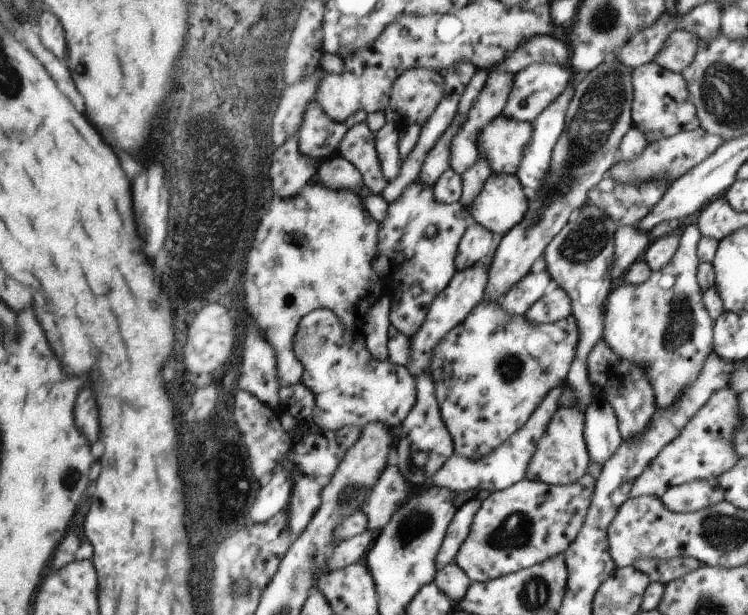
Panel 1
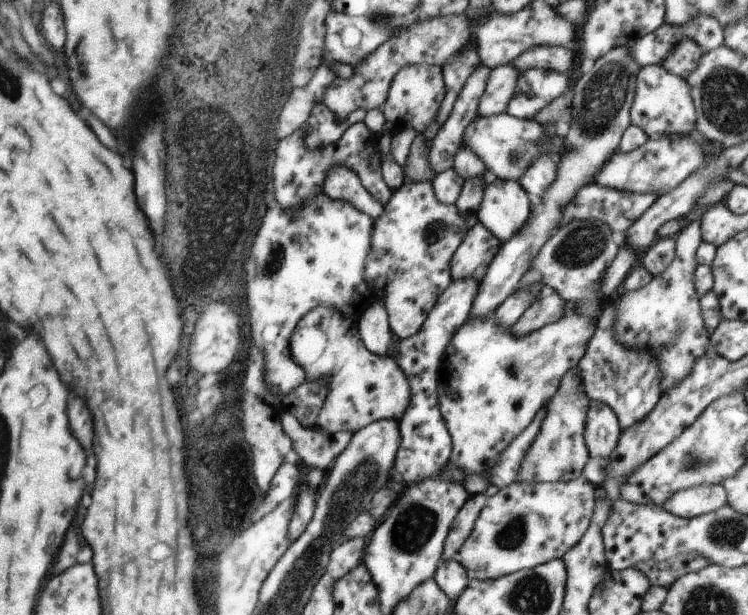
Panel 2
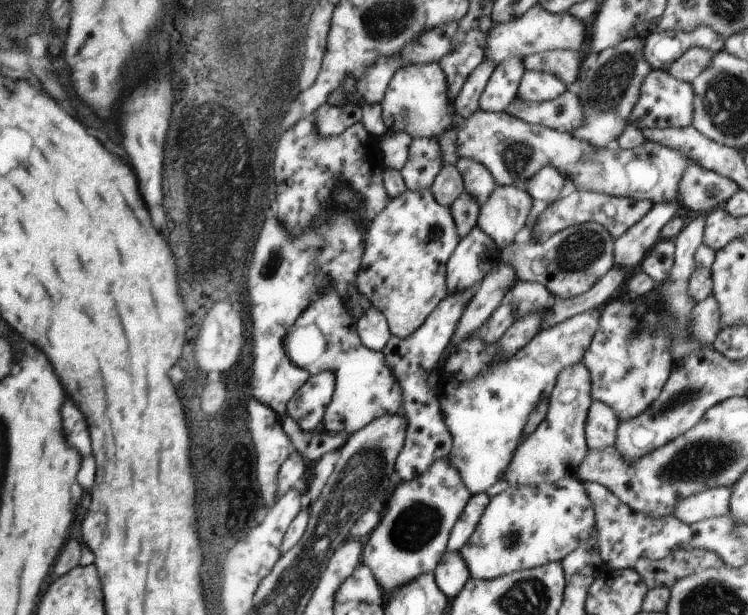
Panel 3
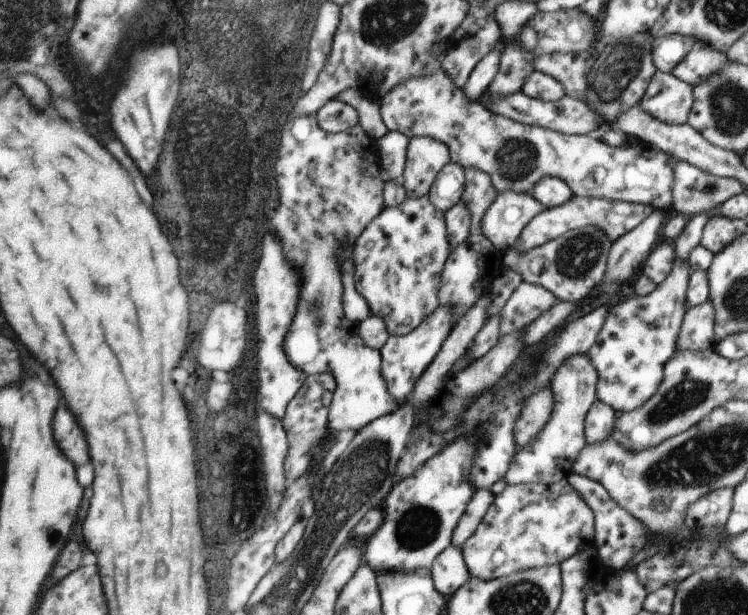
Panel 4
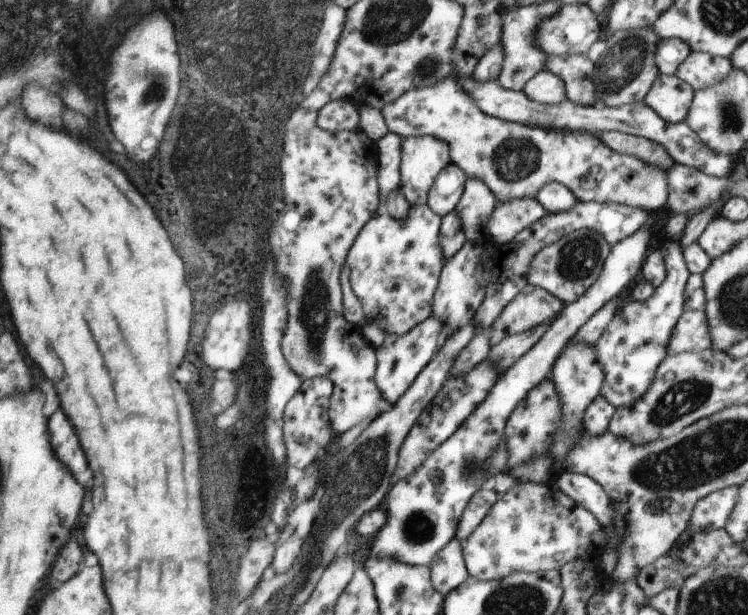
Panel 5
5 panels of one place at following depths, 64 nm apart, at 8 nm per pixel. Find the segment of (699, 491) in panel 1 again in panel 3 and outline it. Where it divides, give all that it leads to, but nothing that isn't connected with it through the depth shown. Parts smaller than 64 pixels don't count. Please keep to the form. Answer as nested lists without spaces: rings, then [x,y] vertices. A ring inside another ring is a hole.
[[[723,486],[715,488],[703,488],[701,492],[693,492],[689,496],[681,496],[673,504],[671,516],[685,522],[685,524],[697,524],[699,520],[711,518],[711,516],[721,516],[729,512],[731,506],[731,490]]]

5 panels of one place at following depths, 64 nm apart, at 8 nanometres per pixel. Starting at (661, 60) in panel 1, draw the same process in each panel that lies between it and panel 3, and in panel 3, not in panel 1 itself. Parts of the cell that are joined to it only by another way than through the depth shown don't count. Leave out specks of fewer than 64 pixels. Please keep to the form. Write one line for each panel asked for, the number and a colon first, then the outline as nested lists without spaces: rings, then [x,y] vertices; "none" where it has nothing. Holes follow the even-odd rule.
2: [[[683,36],[671,46],[669,54],[659,60],[659,66],[685,80],[685,76],[689,76],[689,72],[697,68],[697,60],[701,60],[701,52],[703,52],[701,46],[697,46],[693,38]]]
3: [[[695,46],[687,48],[665,68],[665,72],[677,80],[683,80],[689,84],[689,80],[697,80],[697,76],[701,76],[701,72],[705,72],[705,68],[709,68],[711,56],[713,54],[709,50],[695,48]]]

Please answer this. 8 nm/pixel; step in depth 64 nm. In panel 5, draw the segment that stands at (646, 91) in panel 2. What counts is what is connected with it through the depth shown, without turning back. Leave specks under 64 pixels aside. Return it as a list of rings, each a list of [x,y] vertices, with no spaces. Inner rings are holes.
[[[657,76],[653,86],[649,88],[649,94],[641,100],[645,106],[649,106],[661,120],[669,124],[681,124],[685,122],[685,116],[693,102],[693,88],[679,80],[677,76]]]

